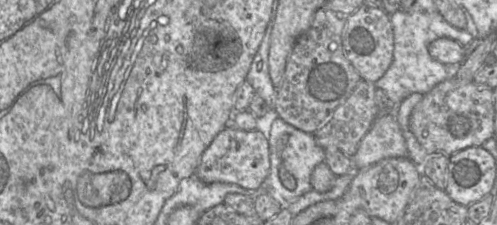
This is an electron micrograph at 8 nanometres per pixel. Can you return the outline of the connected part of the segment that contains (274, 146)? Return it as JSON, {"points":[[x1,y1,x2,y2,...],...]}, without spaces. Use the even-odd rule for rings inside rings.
{"points":[[279,117,272,120,270,126,268,137,270,149,269,174,258,189,244,188,244,190,238,190,237,194,256,198,266,193,280,202,282,206,288,206,300,196,312,190,311,173,319,163,325,160,326,154,325,150,316,143,313,134,299,130],[284,173,289,173,295,178,296,187,293,190,289,190,284,186,281,179,281,175]]}

